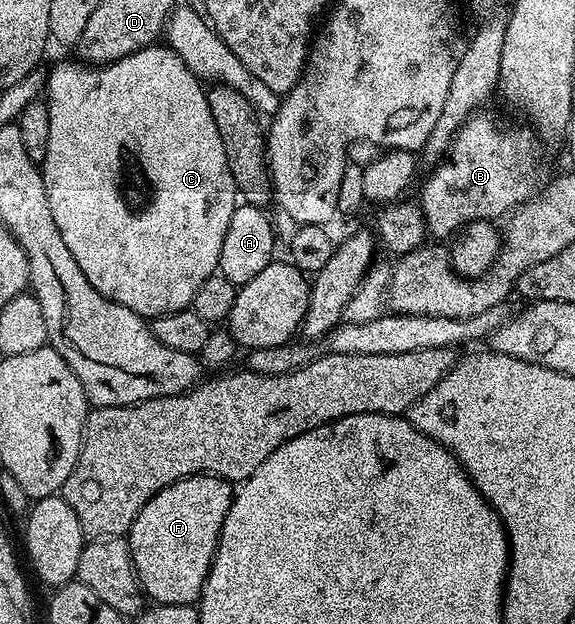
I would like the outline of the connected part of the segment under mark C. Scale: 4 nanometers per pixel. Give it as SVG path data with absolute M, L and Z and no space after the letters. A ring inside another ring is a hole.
M162 43L149 45L147 49L136 51L110 65L91 67L89 64L74 61L66 61L54 70L51 68L44 90L51 126L48 132L47 155L40 168L44 187L48 191L48 203L52 207L52 219L56 219L56 227L60 227L60 235L64 235L64 244L68 251L72 251L72 259L80 263L84 279L88 279L88 283L92 283L92 287L96 287L100 295L147 319L189 309L190 300L194 298L196 291L200 291L200 283L218 272L220 247L224 244L224 234L228 232L228 219L232 219L232 211L239 200L232 171L228 171L228 159L224 156L224 143L220 143L220 131L216 131L216 119L212 119L212 111L208 111L203 82L189 70L180 55Z

